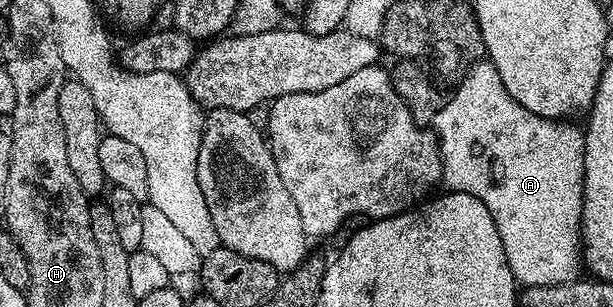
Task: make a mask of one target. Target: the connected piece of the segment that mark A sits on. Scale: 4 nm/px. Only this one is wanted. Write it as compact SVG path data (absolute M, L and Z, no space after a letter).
M477 61L470 67L473 68L462 77L461 84L453 91L453 96L450 94L446 98L443 109L439 109L439 113L431 124L432 130L441 144L441 178L444 186L450 191L471 193L471 197L479 197L479 201L483 201L483 205L487 205L487 209L495 221L495 229L499 229L499 241L503 241L503 253L507 253L507 265L511 269L514 279L522 288L574 282L583 271L581 210L585 208L585 132L580 126L577 128L573 121L544 119L531 113L523 105L519 105L519 101L515 101L511 97L511 93L507 93L493 63Z

